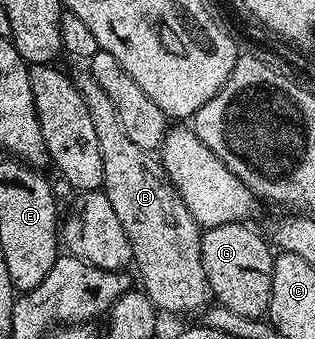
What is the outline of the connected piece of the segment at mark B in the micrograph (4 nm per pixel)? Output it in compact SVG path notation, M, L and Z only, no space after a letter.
M82 69L79 75L75 74L73 83L83 97L88 113L92 117L93 128L96 129L101 158L104 161L101 190L112 203L113 212L116 213L117 220L124 227L128 241L131 242L132 263L134 267L138 266L138 275L142 278L141 290L151 299L159 312L171 311L174 315L186 315L189 311L201 312L212 299L200 251L203 228L199 227L192 213L188 213L188 205L184 205L180 193L166 176L166 170L162 168L161 162L151 152L140 149L140 145L135 145L128 138L128 133L124 133L124 125L120 125L120 113L116 113L116 105L112 105L108 93L100 89L97 81L90 76L89 70Z

